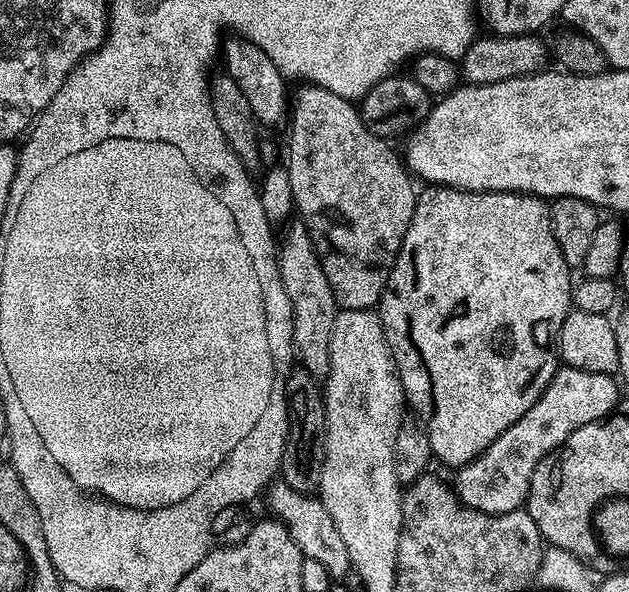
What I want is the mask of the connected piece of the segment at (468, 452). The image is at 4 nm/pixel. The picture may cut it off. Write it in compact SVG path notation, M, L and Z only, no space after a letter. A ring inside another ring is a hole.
M428 185L423 188L416 196L416 208L414 209L414 217L412 223L408 227L406 237L400 246L400 252L396 254L396 261L392 265L392 272L388 274L388 284L384 286L384 296L381 297L378 304L378 314L384 332L388 338L388 344L392 350L392 356L396 362L396 371L400 374L402 381L402 389L404 390L404 398L407 406L416 410L415 418L422 424L424 432L430 437L430 449L433 456L437 460L440 459L446 466L451 469L459 469L465 467L471 459L477 459L487 447L495 441L499 435L506 433L506 429L510 429L510 425L514 425L514 421L518 421L518 417L522 417L522 413L526 413L526 409L530 409L530 405L534 405L534 401L538 401L538 397L546 389L546 385L551 381L558 370L558 340L560 330L562 329L562 321L566 321L569 310L572 307L572 289L574 286L573 272L568 266L568 262L562 257L562 249L558 249L558 241L554 237L554 229L552 228L552 212L549 204L545 202L539 195L526 195L515 191L462 191L458 187L442 187L439 185Z

